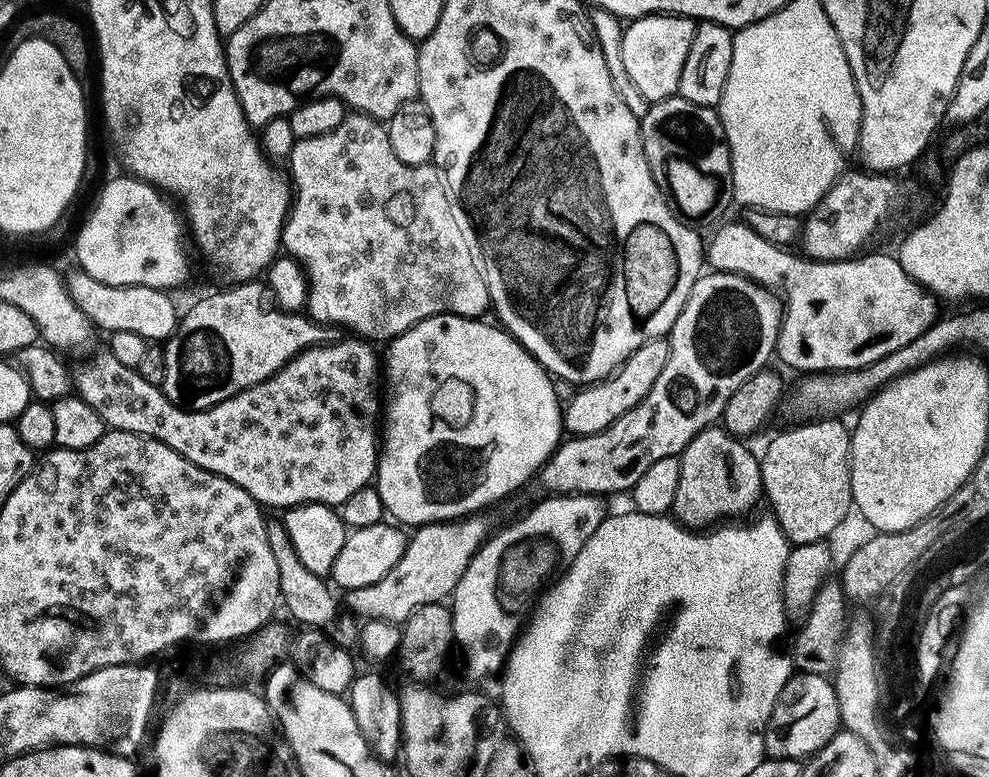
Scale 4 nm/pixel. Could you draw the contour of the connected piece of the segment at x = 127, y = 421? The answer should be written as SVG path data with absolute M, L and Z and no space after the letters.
M360 338L348 339L352 340L344 340L341 344L325 342L319 348L308 348L301 356L294 357L282 371L274 374L266 382L262 382L218 406L207 408L205 412L189 412L187 408L179 408L178 405L172 404L163 391L160 388L150 386L150 382L146 382L146 378L142 378L137 369L122 366L122 362L118 362L118 358L114 358L111 350L98 353L89 364L82 365L78 370L75 369L74 388L79 399L85 400L104 419L104 423L109 429L138 434L170 446L170 450L182 454L182 458L194 462L194 466L198 466L215 476L226 478L230 482L234 482L234 486L242 486L242 490L246 490L246 494L253 496L265 509L291 510L302 508L306 504L325 504L326 507L336 510L339 509L341 504L350 502L350 498L354 498L354 494L358 494L358 490L369 487L377 479L381 454L381 449L378 447L378 433L382 428L382 408L380 412L382 364L381 361L380 364L376 361L376 352L372 349L375 347L371 343Z

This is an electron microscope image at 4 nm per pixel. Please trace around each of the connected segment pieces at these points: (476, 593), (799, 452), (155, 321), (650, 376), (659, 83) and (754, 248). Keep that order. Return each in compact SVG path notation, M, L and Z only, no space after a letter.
M553 495L552 500L544 500L533 512L528 512L517 524L512 524L485 543L484 547L476 553L470 562L462 582L456 587L454 599L451 601L452 621L456 644L464 651L464 660L468 663L468 676L472 680L488 680L505 671L512 649L520 639L525 627L525 620L506 620L500 608L494 604L494 580L498 560L512 542L530 536L534 532L548 532L552 534L562 548L566 550L566 560L572 564L582 554L586 542L594 538L594 534L602 527L610 509L605 501L598 496L558 496Z
M820 418L817 424L804 424L801 428L792 428L789 432L784 432L781 436L776 436L768 444L768 449L760 456L761 476L763 495L766 497L766 504L772 507L771 515L780 523L780 528L784 531L788 543L795 546L798 544L823 544L831 541L831 536L843 526L848 520L848 515L853 515L854 505L852 503L852 437L853 433L844 424L839 424L836 418Z
M73 267L73 272L66 276L69 294L74 302L90 318L101 333L111 334L125 332L138 334L149 342L167 342L171 340L182 319L181 313L176 313L176 304L171 300L167 291L146 286L130 286L115 288L106 286L90 274L83 272L80 267Z
M655 340L646 346L642 346L642 350L638 350L631 358L626 361L620 371L608 379L600 381L585 387L572 401L567 401L566 411L564 414L565 429L573 437L581 436L597 436L599 432L604 432L610 426L614 426L614 422L618 422L618 418L622 418L630 410L634 410L641 404L650 394L650 390L654 390L654 382L658 382L658 378L662 378L662 370L665 362L668 361L668 340Z
M644 16L631 21L624 28L624 39L620 41L621 62L624 63L628 83L636 87L648 99L649 105L661 104L677 95L680 90L682 66L694 44L698 24L686 16Z
M738 222L738 224L728 224L725 228L720 228L716 232L716 237L711 241L710 239L706 244L706 264L709 269L718 271L718 272L729 272L730 274L734 274L735 276L744 276L747 280L752 281L754 284L760 285L761 288L768 289L769 292L775 292L782 297L784 303L784 324L780 327L780 340L776 343L776 350L778 353L778 360L781 360L782 363L785 364L788 368L793 368L796 372L804 372L803 374L833 374L833 373L841 373L841 372L850 372L850 371L858 371L860 368L870 367L874 363L880 363L883 360L887 360L889 358L896 358L901 355L900 352L903 348L908 348L911 344L916 344L920 339L923 338L924 335L927 334L928 331L931 330L932 327L936 324L936 319L940 316L940 308L941 305L938 303L935 296L932 295L931 292L925 290L921 284L918 282L914 282L914 278L910 278L910 274L906 274L906 270L902 270L902 266L900 265L899 259L895 255L892 256L868 256L869 254L861 255L859 258L853 258L851 260L841 260L839 262L817 262L814 260L809 260L805 258L803 255L797 254L794 256L792 253L787 252L784 248L779 248L778 243L773 241L767 241L764 238L760 237L758 234L754 232L754 230L747 227L744 222Z

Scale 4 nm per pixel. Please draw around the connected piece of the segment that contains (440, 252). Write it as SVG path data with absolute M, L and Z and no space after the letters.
M351 113L347 115L346 119L338 126L335 130L330 131L324 135L312 138L297 139L295 145L293 145L291 154L288 159L288 166L290 166L292 172L290 171L290 178L292 181L294 189L294 201L290 210L290 219L286 225L286 252L289 257L299 261L301 268L310 277L310 287L308 289L308 305L306 307L306 312L311 319L315 320L317 324L321 326L333 326L332 324L337 324L340 328L349 328L349 333L355 334L357 337L363 338L368 342L377 342L376 340L384 340L383 342L391 342L397 340L402 334L406 334L414 326L418 326L423 322L423 320L429 320L435 316L465 316L468 320L480 320L487 312L490 312L492 308L492 299L490 298L490 290L488 289L488 283L484 277L484 265L477 250L478 246L475 241L467 237L466 226L463 225L459 217L459 209L454 198L454 191L451 187L447 187L444 180L443 172L435 166L434 164L429 164L427 166L406 166L402 161L396 158L394 150L390 144L387 129L379 122L367 118L367 116L361 113Z

